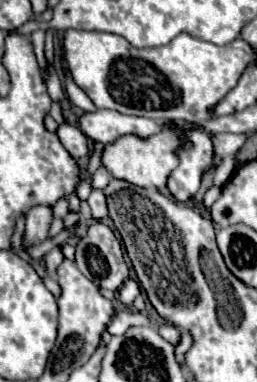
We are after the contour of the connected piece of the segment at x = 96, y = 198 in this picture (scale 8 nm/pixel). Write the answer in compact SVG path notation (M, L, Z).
M94 189L88 197L88 205L90 205L90 211L92 211L92 217L94 219L104 219L108 217L108 209L106 209L106 199L104 199L104 193L100 189Z

